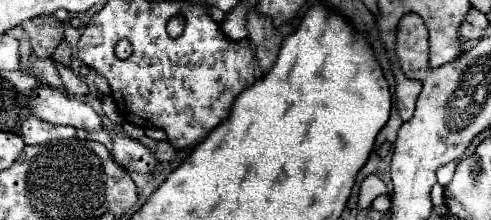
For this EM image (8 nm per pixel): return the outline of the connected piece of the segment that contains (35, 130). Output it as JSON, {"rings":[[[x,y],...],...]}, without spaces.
{"rings":[[[30,116],[22,124],[22,140],[24,140],[24,144],[42,144],[46,140],[72,138],[72,136],[74,136],[72,126],[58,126],[58,124],[42,122],[40,118],[34,118],[34,116]]]}

